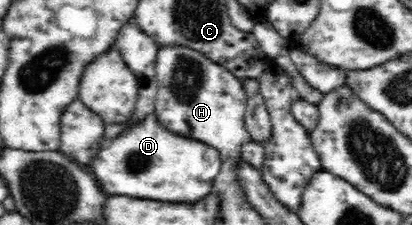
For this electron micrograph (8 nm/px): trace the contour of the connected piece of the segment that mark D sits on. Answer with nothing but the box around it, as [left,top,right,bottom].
[92,114,221,205]

